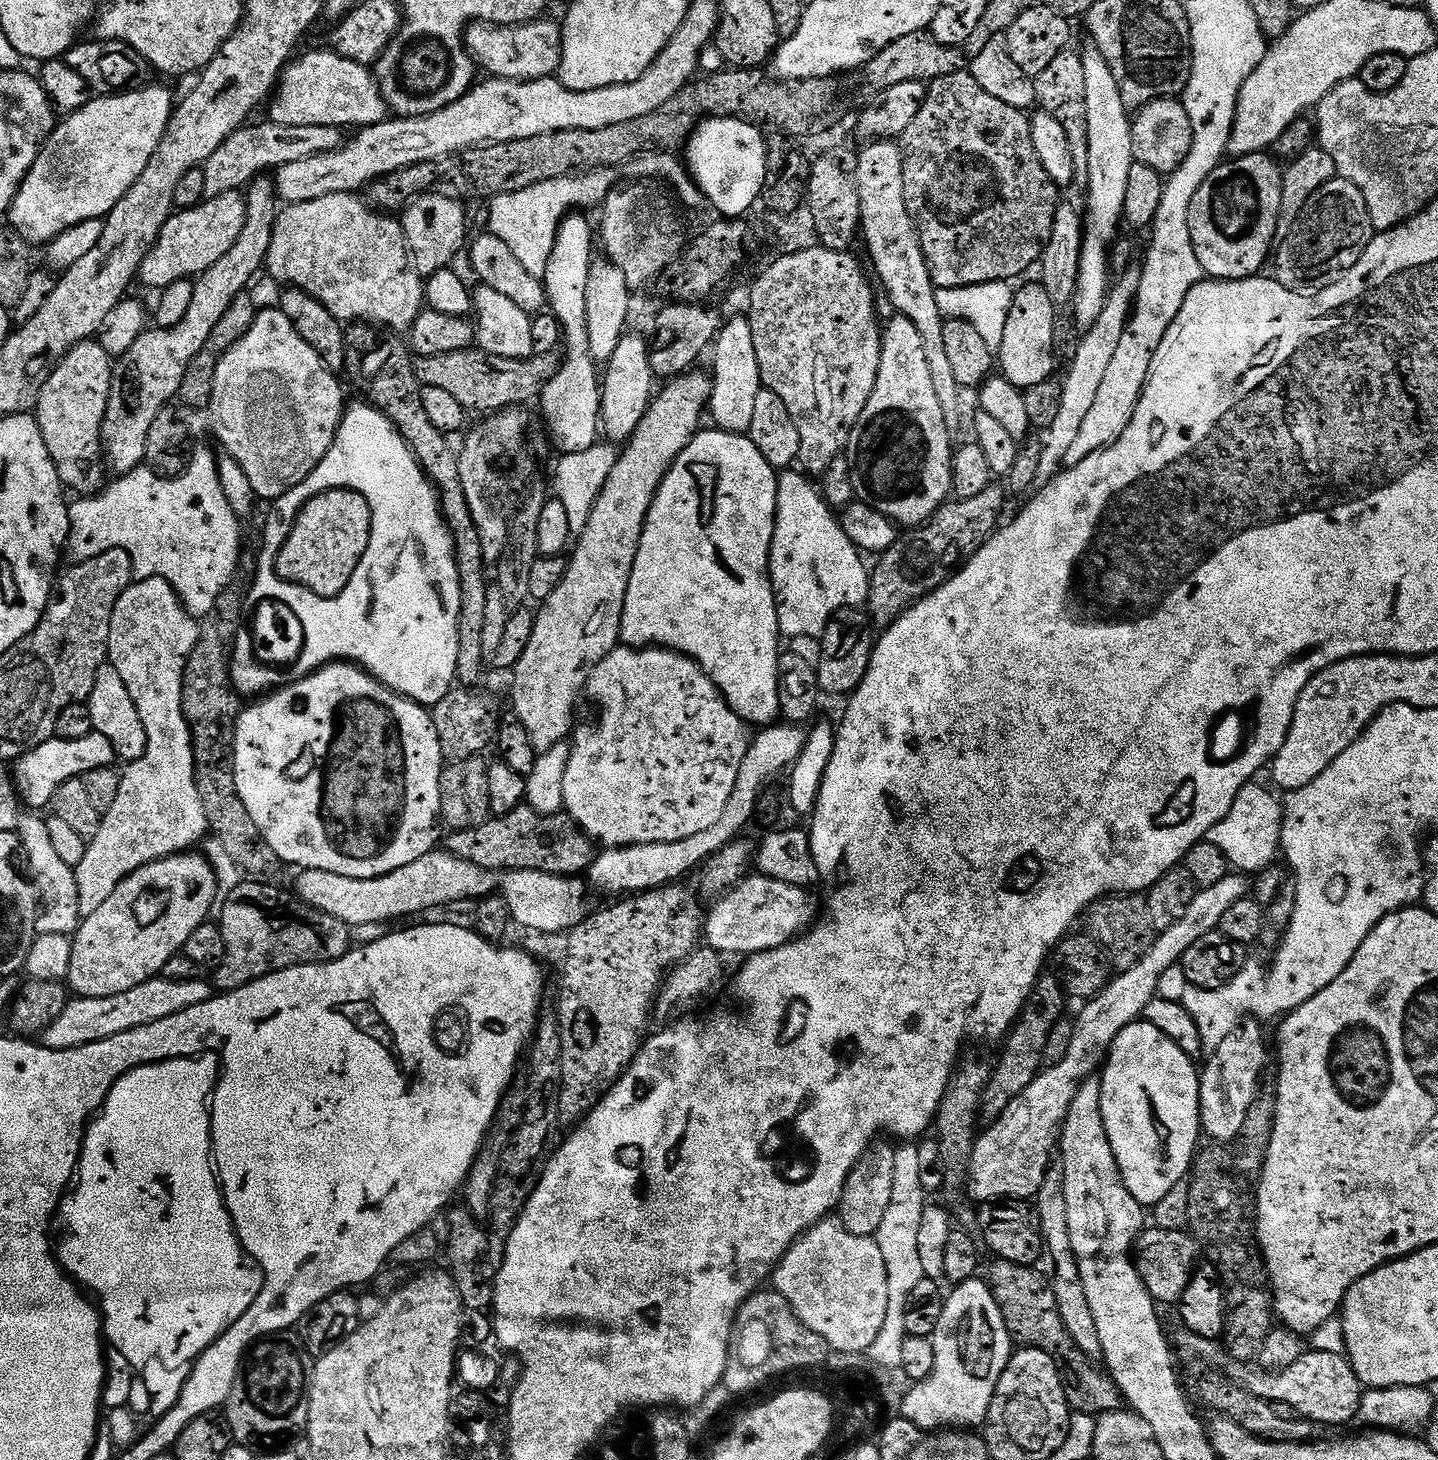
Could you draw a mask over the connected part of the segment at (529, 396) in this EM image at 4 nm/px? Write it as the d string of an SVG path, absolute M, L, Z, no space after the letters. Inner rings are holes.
M473 346L466 350L458 350L454 354L438 354L437 356L421 356L415 361L416 376L420 379L421 385L425 388L438 386L445 394L450 394L469 413L484 412L480 414L491 414L512 410L515 404L528 404L539 401L541 394L550 386L550 378L558 374L562 356L559 351L547 352L541 356L535 354L527 360L515 360L514 358L498 358L489 352L480 351L479 347Z

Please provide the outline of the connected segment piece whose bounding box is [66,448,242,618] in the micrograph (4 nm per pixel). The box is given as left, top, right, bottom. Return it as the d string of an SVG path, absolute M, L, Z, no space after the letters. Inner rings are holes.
M200 448L197 452L195 449L191 453L187 468L179 476L173 476L171 478L157 476L151 468L141 466L135 468L133 472L128 472L122 477L113 479L114 482L112 485L109 483L107 487L95 494L88 494L83 498L76 498L76 501L73 499L68 510L70 530L68 531L68 543L66 545L67 559L69 556L69 561L81 564L98 554L102 554L106 550L121 548L130 554L132 571L136 580L149 580L151 576L161 576L163 580L170 582L170 586L179 594L180 601L183 602L185 610L191 616L203 618L206 614L210 614L214 602L218 602L218 594L225 592L233 583L232 575L235 574L236 567L240 564L240 524L242 524L241 517L236 516L234 510L230 510L230 502L226 502L226 494L222 494L222 486L218 478L218 466L216 465L217 459L217 453L212 453L208 448Z

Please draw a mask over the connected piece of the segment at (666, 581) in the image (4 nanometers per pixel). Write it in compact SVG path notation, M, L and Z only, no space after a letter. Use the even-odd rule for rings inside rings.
M711 431L696 433L660 483L642 530L638 558L634 558L620 639L629 648L655 646L689 656L712 679L740 720L749 726L771 726L781 719L778 666L782 637L772 577L768 575L780 485L778 472L762 458L747 435Z

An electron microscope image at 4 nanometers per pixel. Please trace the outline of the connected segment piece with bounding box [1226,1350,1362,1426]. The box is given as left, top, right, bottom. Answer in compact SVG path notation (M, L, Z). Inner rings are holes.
M1308 1350L1302 1358L1298 1358L1298 1362L1294 1362L1294 1366L1273 1372L1244 1362L1236 1362L1231 1366L1233 1368L1226 1372L1228 1379L1239 1382L1251 1396L1294 1406L1297 1417L1310 1420L1317 1426L1348 1424L1352 1419L1357 1419L1362 1385L1347 1355L1322 1354Z

